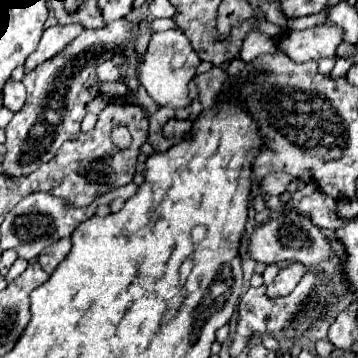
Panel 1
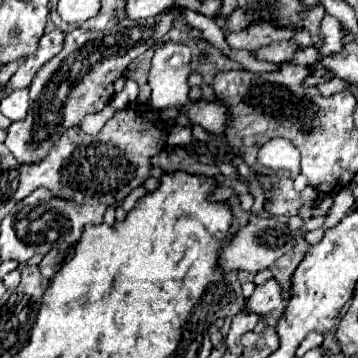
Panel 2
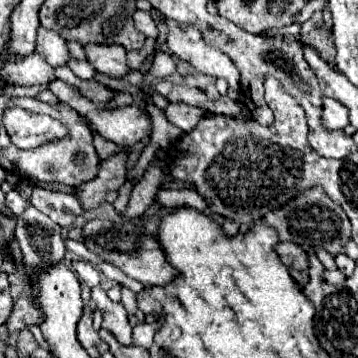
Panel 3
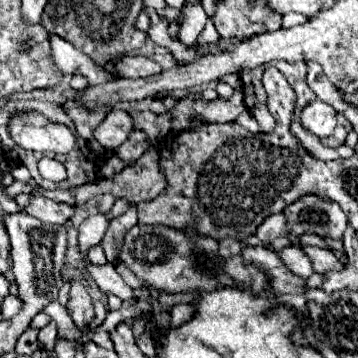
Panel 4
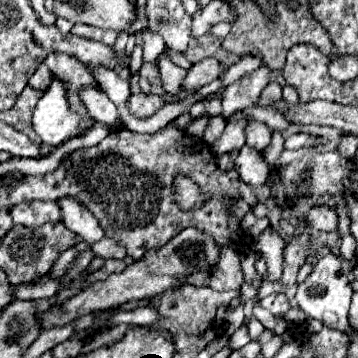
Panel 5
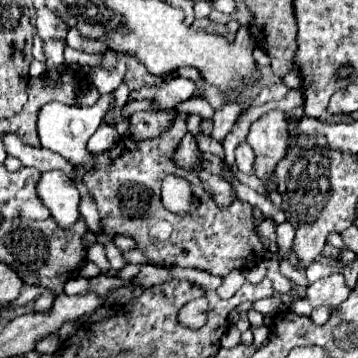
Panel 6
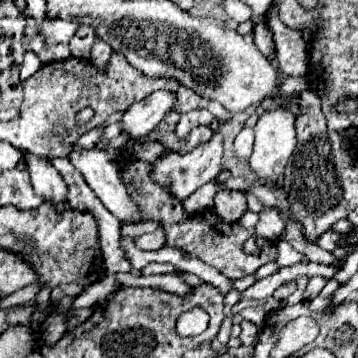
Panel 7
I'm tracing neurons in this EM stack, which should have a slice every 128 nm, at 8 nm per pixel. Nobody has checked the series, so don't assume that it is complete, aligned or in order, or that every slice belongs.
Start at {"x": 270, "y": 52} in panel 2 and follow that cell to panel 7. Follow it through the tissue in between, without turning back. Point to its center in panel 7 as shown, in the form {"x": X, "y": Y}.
{"x": 141, "y": 118}

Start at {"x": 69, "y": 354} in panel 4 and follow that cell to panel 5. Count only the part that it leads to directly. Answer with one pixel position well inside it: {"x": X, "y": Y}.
{"x": 270, "y": 350}

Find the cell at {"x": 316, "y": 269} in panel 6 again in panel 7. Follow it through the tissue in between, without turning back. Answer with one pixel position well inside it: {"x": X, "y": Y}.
{"x": 354, "y": 262}

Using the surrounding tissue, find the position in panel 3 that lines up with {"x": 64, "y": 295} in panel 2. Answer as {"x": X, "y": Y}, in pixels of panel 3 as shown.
{"x": 293, "y": 295}

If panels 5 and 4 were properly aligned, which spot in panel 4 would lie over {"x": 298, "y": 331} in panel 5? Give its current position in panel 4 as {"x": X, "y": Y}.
{"x": 59, "y": 331}

